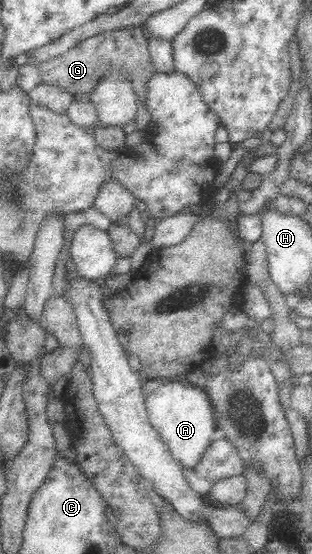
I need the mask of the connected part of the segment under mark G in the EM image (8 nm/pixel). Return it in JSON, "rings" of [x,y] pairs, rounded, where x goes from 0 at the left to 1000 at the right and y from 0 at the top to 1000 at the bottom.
{"rings":[[[433,45],[288,65],[276,72],[250,76],[244,83],[218,87],[212,94],[119,112],[115,117],[141,150],[202,159],[234,171],[247,168],[282,171],[295,166],[301,152],[314,148],[314,137],[327,130],[340,130],[340,123],[381,119],[426,146],[439,173],[465,182],[468,148],[481,141],[481,130],[497,126],[497,116],[468,87],[468,69],[455,60],[455,49]]]}

